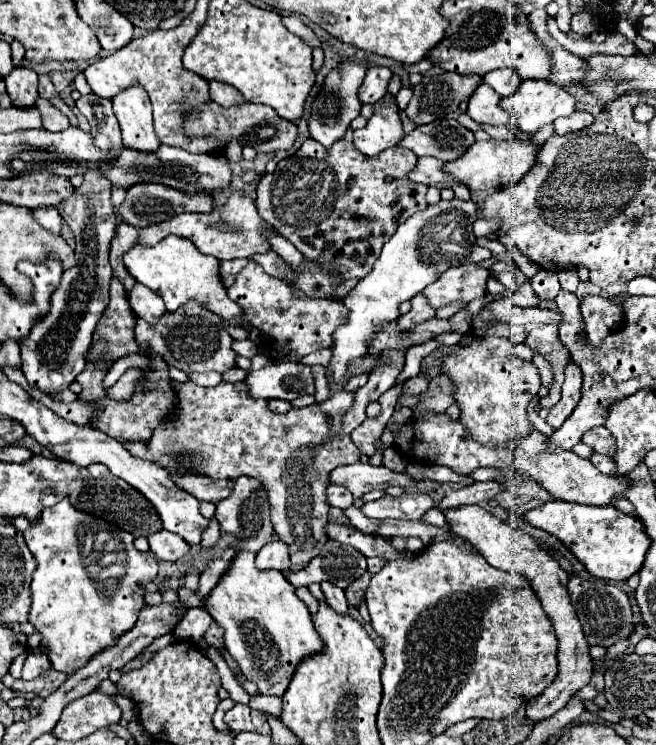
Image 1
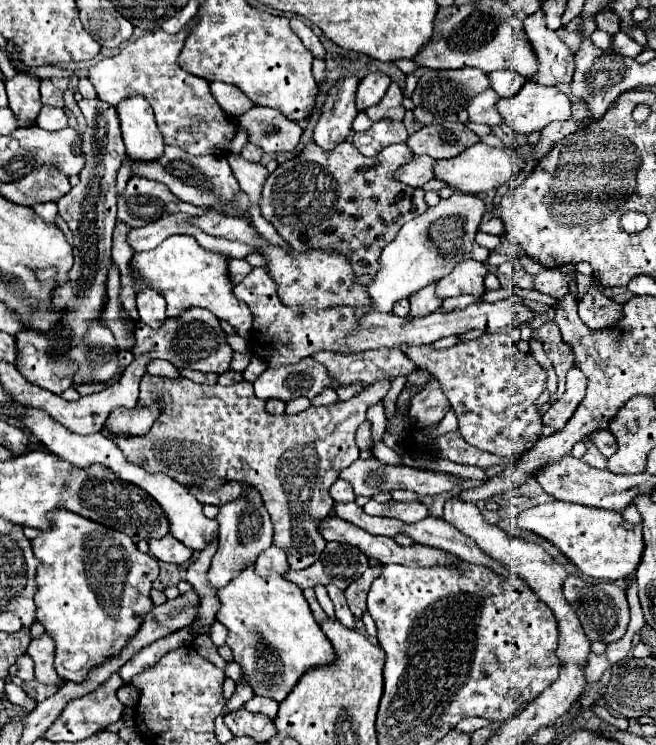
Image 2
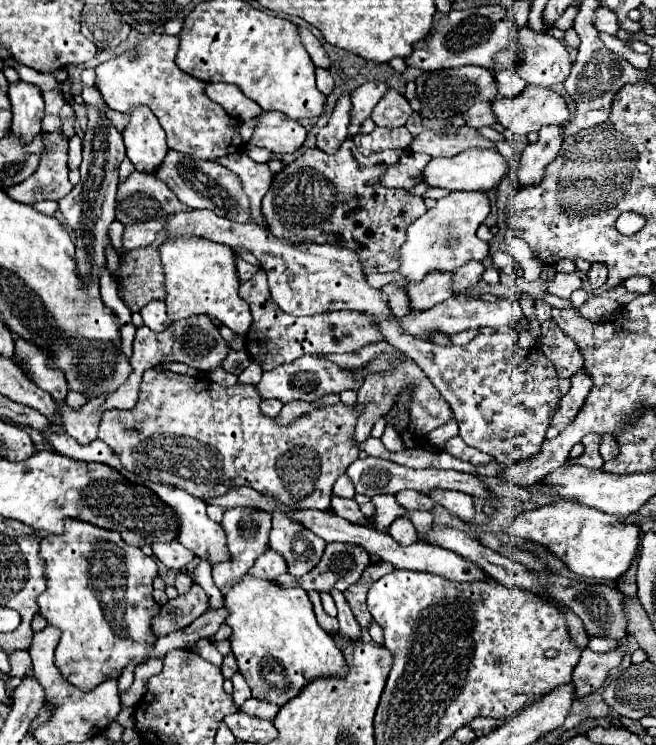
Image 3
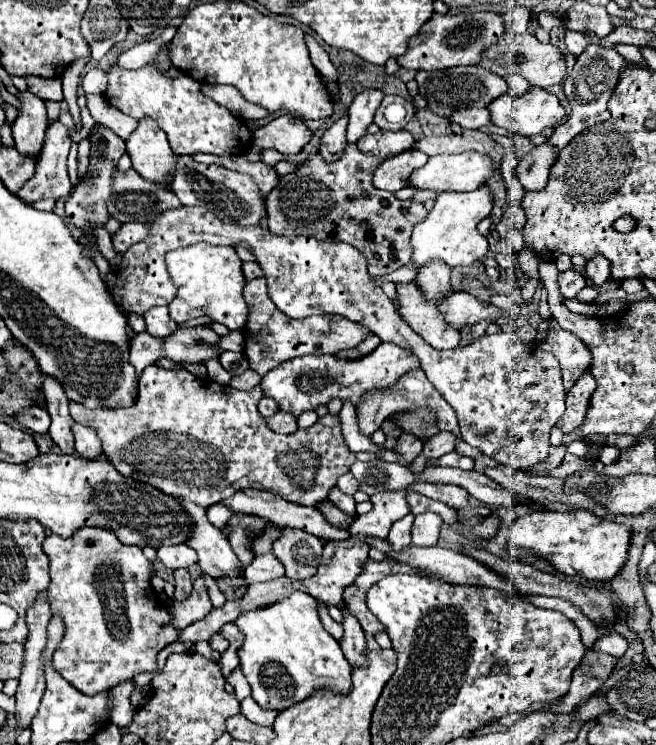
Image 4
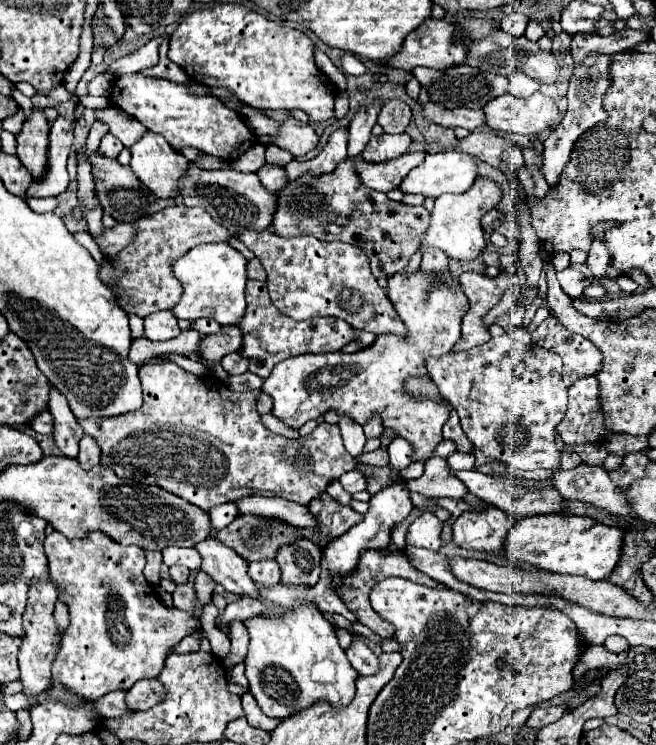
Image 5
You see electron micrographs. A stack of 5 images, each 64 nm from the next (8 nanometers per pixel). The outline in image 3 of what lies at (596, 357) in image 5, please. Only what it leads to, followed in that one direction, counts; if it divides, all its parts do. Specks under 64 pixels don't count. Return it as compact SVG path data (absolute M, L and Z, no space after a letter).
M546 320L542 326L541 351L556 364L560 394L564 396L570 390L570 376L582 370L582 354L572 338L568 338L554 320Z

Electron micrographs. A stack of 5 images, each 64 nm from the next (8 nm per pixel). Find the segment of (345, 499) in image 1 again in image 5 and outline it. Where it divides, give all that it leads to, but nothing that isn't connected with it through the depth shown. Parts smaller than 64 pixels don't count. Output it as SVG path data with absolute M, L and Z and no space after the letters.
M350 470L350 472L346 472L344 476L340 476L340 484L342 484L342 488L344 488L346 492L354 494L354 492L360 492L360 490L366 488L366 478L364 478L360 472Z

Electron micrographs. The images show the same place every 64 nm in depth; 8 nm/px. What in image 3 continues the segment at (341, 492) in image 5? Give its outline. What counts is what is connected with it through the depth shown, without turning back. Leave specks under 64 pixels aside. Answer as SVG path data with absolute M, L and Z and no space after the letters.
M332 496L332 512L338 514L340 518L352 522L352 524L364 524L370 530L378 530L376 524L374 524L374 520L370 520L368 516L364 516L360 512L360 506L356 504L356 500L346 500L346 498Z

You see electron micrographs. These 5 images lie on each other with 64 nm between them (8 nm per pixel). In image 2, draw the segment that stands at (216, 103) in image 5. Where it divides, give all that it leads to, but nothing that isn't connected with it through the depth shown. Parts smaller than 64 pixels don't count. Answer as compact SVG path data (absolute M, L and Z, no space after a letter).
M192 18L176 34L154 30L150 34L140 36L134 42L128 42L118 56L104 58L94 66L90 66L88 78L96 88L98 98L108 102L110 106L116 106L120 98L132 94L144 94L150 106L154 108L156 124L164 136L164 144L180 146L184 152L190 152L192 156L204 156L204 154L222 156L228 152L236 128L228 124L222 108L210 94L208 82L184 72L178 66L178 56L182 52L184 40L188 38L188 32L192 32L194 24L198 24L196 18Z

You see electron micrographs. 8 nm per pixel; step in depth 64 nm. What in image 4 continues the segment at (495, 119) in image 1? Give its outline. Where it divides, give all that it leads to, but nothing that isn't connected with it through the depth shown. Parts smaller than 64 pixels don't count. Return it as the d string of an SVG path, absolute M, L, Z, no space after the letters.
M466 108L452 114L450 122L458 122L462 128L484 128L490 124L488 108Z

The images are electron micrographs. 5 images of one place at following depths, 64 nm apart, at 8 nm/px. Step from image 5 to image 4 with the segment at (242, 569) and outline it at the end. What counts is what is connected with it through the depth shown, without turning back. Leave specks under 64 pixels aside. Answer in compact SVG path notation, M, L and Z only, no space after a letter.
M180 496L176 500L192 520L192 532L186 540L186 546L196 550L200 568L212 578L224 578L232 586L246 586L242 574L238 572L240 560L232 552L224 532L212 526L206 518L206 508L200 508L198 504L192 504L190 500L184 500Z

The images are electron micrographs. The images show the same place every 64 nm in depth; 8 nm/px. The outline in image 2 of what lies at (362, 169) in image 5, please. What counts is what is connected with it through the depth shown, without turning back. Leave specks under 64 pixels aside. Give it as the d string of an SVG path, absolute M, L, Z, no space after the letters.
M414 156L410 164L404 164L396 172L396 180L408 184L408 186L424 186L428 180L434 178L432 174L432 164L434 160L430 156Z

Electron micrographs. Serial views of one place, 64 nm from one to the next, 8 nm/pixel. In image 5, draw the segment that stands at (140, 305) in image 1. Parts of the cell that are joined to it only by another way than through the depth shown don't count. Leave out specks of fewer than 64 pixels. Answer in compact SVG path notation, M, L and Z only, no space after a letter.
M170 310L154 312L152 316L144 318L144 336L148 340L170 340L178 334L180 334L180 328Z

